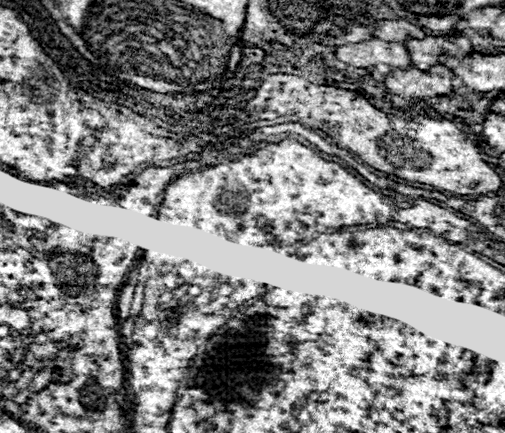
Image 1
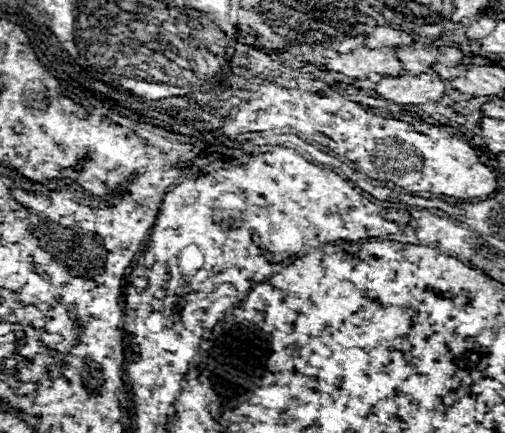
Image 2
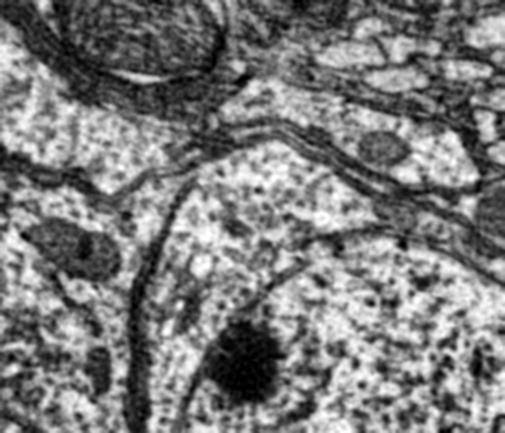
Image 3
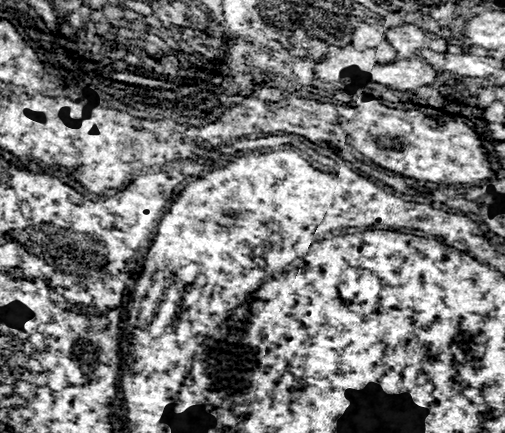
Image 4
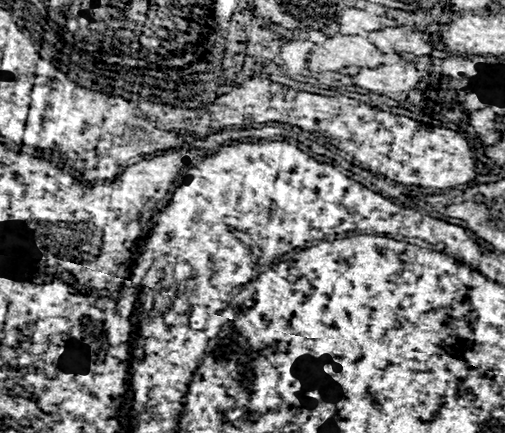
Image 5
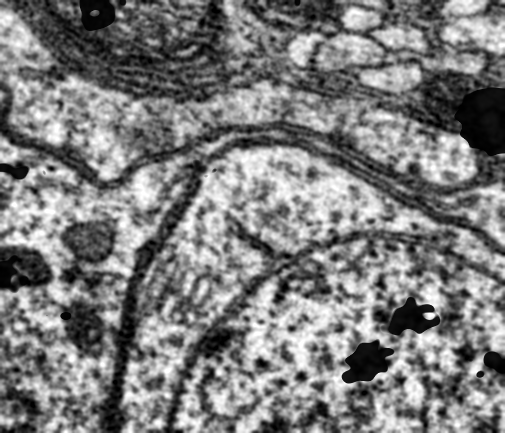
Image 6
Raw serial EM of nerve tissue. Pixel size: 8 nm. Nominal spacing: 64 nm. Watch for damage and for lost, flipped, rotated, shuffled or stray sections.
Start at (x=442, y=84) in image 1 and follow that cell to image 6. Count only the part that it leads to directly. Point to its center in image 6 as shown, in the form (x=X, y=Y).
(x=401, y=77)

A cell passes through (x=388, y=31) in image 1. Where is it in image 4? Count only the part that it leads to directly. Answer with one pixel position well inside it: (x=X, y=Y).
(x=366, y=37)

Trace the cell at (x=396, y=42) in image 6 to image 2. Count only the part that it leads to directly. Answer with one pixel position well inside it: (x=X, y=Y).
(x=416, y=60)

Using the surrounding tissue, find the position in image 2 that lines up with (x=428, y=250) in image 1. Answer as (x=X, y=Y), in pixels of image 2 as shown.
(x=423, y=265)

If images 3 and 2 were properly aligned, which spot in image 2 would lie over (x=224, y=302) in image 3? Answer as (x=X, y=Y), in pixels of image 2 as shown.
(x=214, y=296)

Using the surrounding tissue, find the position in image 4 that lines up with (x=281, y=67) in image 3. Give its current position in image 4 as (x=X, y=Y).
(x=288, y=81)

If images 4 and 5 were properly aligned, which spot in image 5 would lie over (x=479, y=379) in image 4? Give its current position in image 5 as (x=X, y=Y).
(x=484, y=388)

